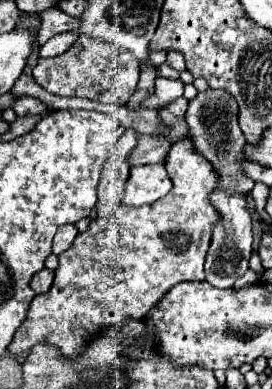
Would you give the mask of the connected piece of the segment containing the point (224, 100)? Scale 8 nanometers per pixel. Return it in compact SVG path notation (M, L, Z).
M205 89L189 101L187 125L189 139L195 147L195 153L205 157L219 175L217 189L209 195L209 203L221 215L211 231L211 245L205 257L205 281L215 287L233 287L233 283L247 271L249 257L253 251L253 233L251 233L251 213L247 209L247 197L255 181L245 175L239 163L245 161L245 139L237 123L237 101L225 89Z

